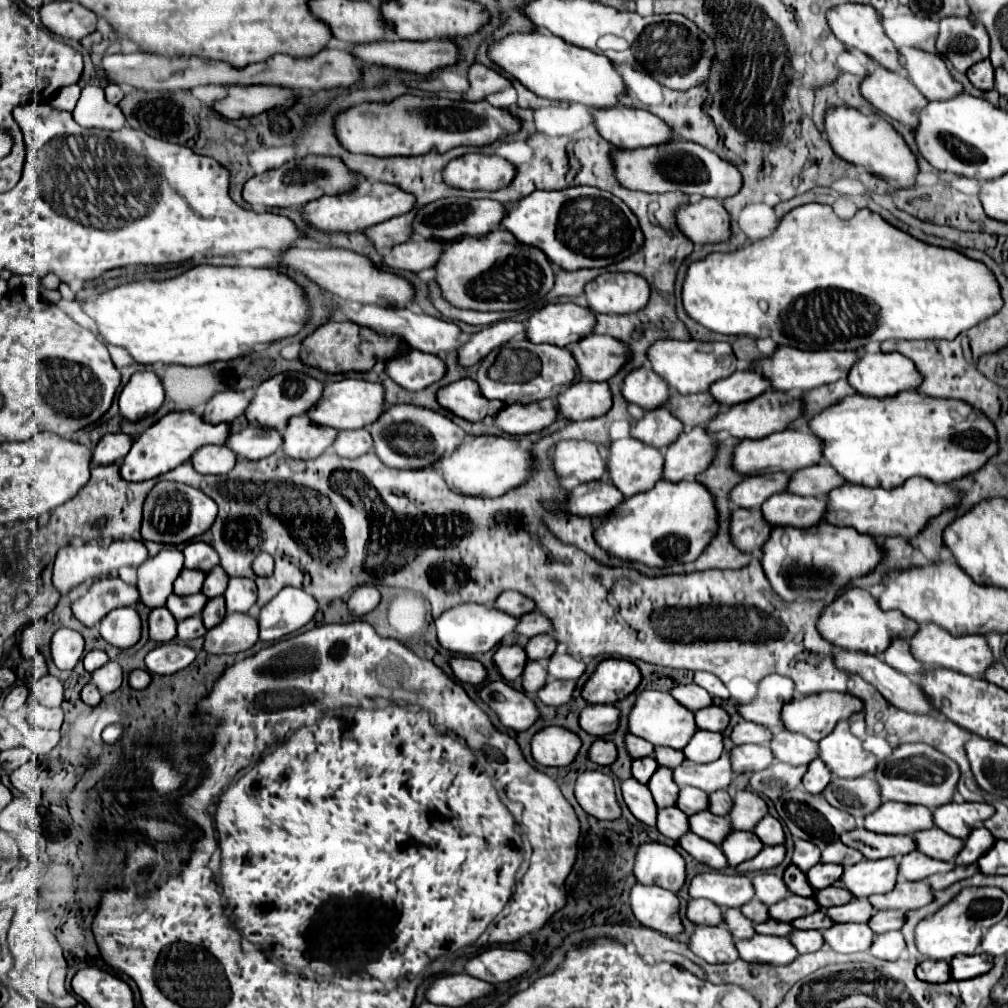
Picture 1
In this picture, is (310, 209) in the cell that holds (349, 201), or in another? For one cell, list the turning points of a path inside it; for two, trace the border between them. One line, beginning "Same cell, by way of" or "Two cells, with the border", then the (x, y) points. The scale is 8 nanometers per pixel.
Same cell, by way of (328, 209)

